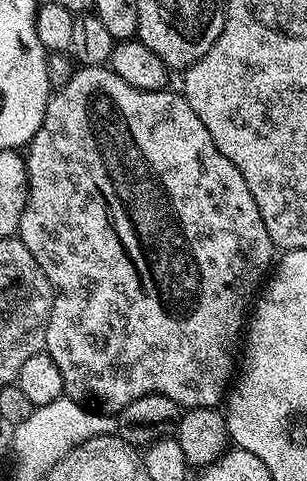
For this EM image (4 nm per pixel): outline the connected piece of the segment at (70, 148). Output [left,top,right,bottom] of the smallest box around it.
[17,66,277,414]

